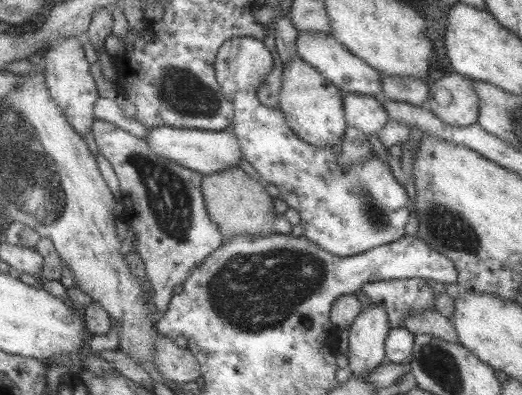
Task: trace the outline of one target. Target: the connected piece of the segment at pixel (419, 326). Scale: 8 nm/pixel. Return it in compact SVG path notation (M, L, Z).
M421 309L402 320L402 326L414 336L422 333L449 343L459 343L454 325L435 309Z

